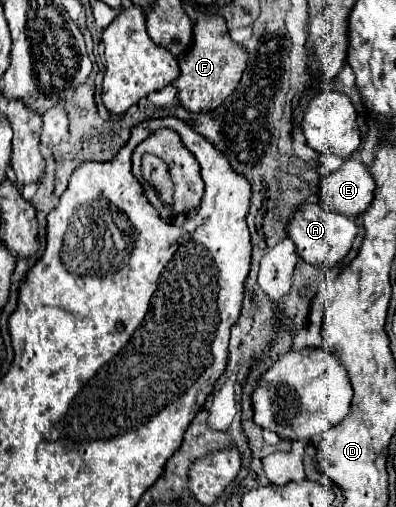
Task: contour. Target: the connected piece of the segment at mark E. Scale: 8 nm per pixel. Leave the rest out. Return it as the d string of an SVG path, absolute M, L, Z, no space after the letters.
M346 159L338 171L320 179L318 196L323 209L358 217L368 209L374 189L368 167L358 159Z

